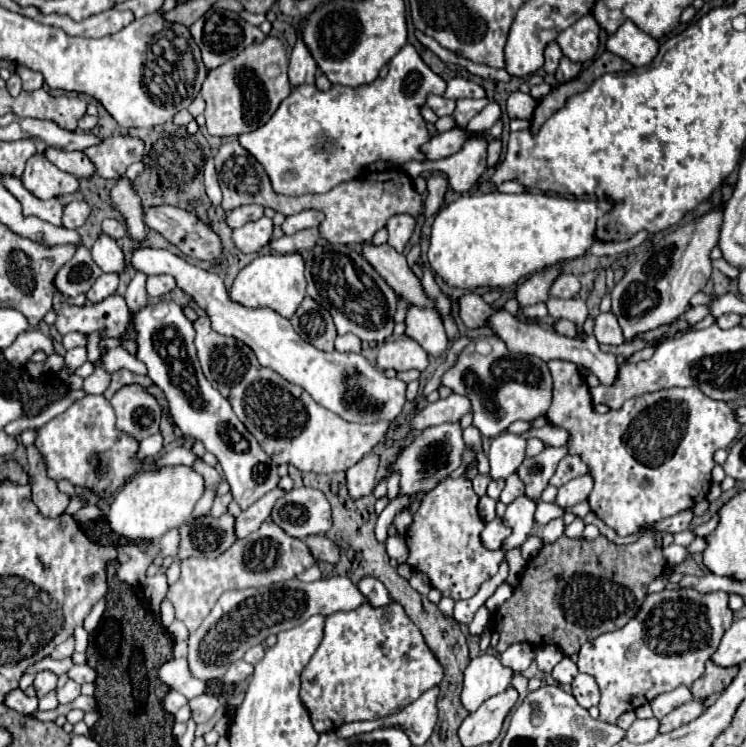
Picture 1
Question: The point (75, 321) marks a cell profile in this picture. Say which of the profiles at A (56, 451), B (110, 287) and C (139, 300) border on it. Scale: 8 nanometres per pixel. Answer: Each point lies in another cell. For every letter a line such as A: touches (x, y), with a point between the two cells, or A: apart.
A: apart
B: touches (102, 299)
C: touches (127, 305)

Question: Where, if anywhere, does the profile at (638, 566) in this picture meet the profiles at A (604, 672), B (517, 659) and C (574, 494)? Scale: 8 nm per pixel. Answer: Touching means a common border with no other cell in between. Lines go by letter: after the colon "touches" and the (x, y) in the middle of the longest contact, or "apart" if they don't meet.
A: touches (616, 629)
B: touches (516, 643)
C: apart

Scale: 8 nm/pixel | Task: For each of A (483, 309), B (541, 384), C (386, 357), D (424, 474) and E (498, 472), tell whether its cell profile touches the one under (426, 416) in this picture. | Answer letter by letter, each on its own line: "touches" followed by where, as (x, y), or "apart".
A: apart
B: touches (467, 397)
C: apart
D: touches (440, 424)
E: apart

